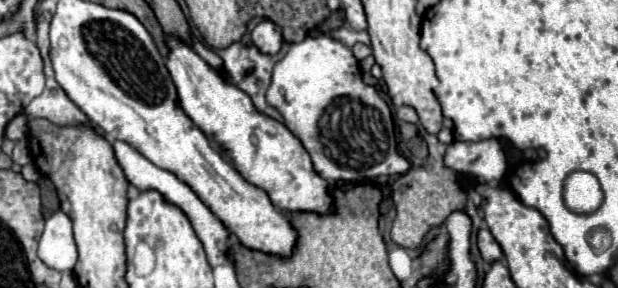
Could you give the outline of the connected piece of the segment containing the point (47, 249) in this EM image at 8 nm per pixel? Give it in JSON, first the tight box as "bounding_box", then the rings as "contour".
{"bounding_box":[38,210,78,272],"contour":[[[58,210],[46,220],[44,234],[38,244],[38,256],[50,266],[60,272],[74,270],[78,262],[74,232],[72,232],[72,220]]]}

